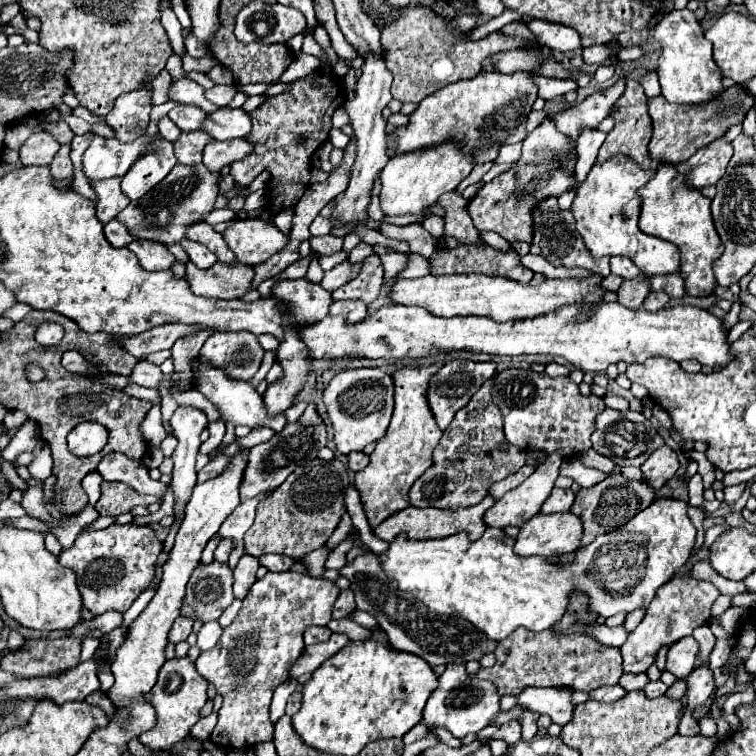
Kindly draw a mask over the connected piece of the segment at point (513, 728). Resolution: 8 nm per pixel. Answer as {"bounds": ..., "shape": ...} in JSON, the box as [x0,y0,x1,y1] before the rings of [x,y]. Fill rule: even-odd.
{"bounds":[477,720,521,744],"shape":[[[511,720],[501,726],[485,726],[485,730],[477,732],[477,736],[479,740],[481,738],[499,738],[499,740],[505,740],[507,744],[513,744],[521,740],[521,724],[517,720]]]}

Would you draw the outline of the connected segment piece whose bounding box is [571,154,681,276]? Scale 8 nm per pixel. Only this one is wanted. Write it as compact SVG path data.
M619 154L607 162L593 166L587 180L577 188L577 198L571 206L575 216L577 232L583 236L589 252L599 256L627 256L645 276L667 276L679 272L681 254L677 246L665 242L663 238L653 238L639 230L639 196L637 188L649 182L653 170L641 170L637 162Z

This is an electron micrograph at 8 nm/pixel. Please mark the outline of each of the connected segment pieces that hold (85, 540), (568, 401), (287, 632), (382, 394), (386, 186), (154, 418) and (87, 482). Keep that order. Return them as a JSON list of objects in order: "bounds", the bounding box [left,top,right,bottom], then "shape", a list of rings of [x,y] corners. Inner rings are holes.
[{"bounds":[59,524,161,616],"shape":[[[111,524],[105,530],[81,534],[69,550],[59,554],[59,562],[77,574],[77,588],[87,610],[95,616],[107,610],[125,612],[153,578],[153,564],[157,562],[161,546],[149,526]]]},{"bounds":[493,370,605,458],"shape":[[[501,370],[493,378],[493,402],[503,414],[503,430],[507,442],[521,450],[561,450],[565,458],[579,458],[591,448],[591,434],[595,428],[595,416],[605,408],[603,398],[583,396],[579,386],[567,376],[551,378],[545,372],[533,370]]]},{"bounds":[195,572,341,748],"shape":[[[267,572],[263,578],[259,578],[249,594],[243,598],[243,606],[237,614],[237,618],[223,628],[223,634],[219,642],[209,650],[201,652],[195,660],[197,672],[209,680],[217,692],[223,696],[223,706],[217,712],[219,722],[215,730],[211,732],[211,742],[215,746],[231,746],[231,748],[251,748],[259,742],[271,742],[273,740],[273,722],[269,718],[269,706],[271,696],[275,688],[289,678],[289,668],[297,660],[297,656],[303,652],[303,630],[307,626],[327,626],[333,612],[333,602],[337,600],[337,594],[341,590],[335,582],[325,578],[311,578],[307,574],[299,572]]]},{"bounds":[323,368,393,454],"shape":[[[355,368],[339,372],[323,392],[329,420],[333,424],[333,440],[341,454],[363,450],[367,444],[383,438],[393,414],[393,380],[377,368]]]},{"bounds":[381,142,473,216],"shape":[[[445,142],[437,148],[417,150],[409,154],[393,156],[385,170],[381,170],[381,210],[385,216],[429,216],[427,208],[437,204],[443,192],[455,190],[463,178],[469,176],[473,168],[471,158],[467,158],[455,142]]]},{"bounds":[139,406,167,448],"shape":[[[153,406],[151,410],[147,412],[147,416],[145,416],[145,420],[141,422],[139,430],[141,430],[141,434],[143,434],[143,440],[145,440],[149,446],[153,446],[153,448],[159,446],[159,444],[165,440],[167,432],[165,432],[165,428],[163,428],[163,424],[161,424],[159,406]]]},{"bounds":[83,472,103,506],"shape":[[[89,472],[89,474],[83,478],[83,490],[87,492],[91,506],[95,506],[95,504],[99,502],[101,484],[103,484],[103,478],[101,478],[97,472]]]}]

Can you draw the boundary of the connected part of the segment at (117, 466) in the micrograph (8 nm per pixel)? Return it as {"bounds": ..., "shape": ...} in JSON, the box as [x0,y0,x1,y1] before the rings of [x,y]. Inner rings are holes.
{"bounds":[97,452,167,504],"shape":[[[111,452],[107,456],[103,456],[103,460],[97,466],[97,472],[105,478],[105,480],[117,480],[117,482],[125,482],[129,484],[135,492],[139,494],[151,494],[159,498],[159,504],[165,498],[167,492],[167,484],[159,482],[159,480],[151,480],[149,470],[143,462],[135,462],[131,458],[127,458],[125,454],[119,452]]]}

